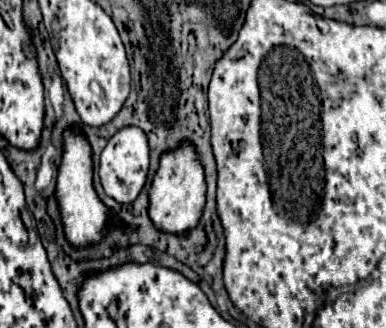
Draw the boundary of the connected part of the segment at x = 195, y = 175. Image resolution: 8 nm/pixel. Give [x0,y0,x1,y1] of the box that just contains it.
[150,144,206,232]

